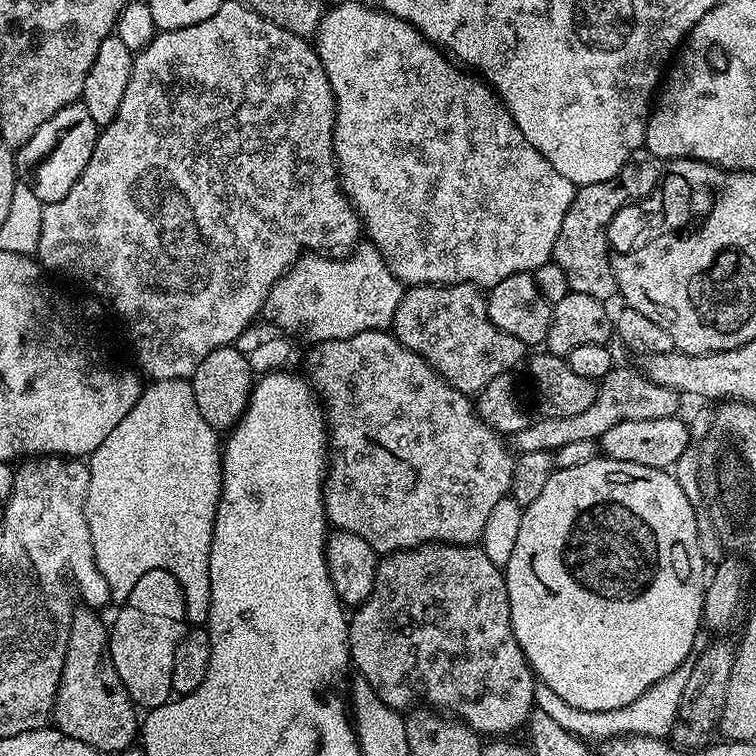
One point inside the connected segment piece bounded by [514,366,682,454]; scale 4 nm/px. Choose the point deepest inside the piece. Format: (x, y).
(624, 395)

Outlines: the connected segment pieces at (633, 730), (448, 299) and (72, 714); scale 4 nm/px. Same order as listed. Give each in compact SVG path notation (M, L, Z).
M684 660L673 672L666 674L666 678L654 682L654 686L650 686L650 690L646 690L646 694L634 698L634 702L630 702L630 706L622 706L618 710L606 710L605 712L578 710L574 706L562 702L562 698L558 698L558 694L554 694L554 690L550 690L550 686L537 683L535 707L546 710L562 730L571 732L588 742L608 740L612 736L659 736L664 738L671 733L676 724L676 715L682 702L682 690L686 690L686 682L690 682L691 673L692 660Z
M474 284L409 287L402 302L398 302L398 310L394 310L390 328L405 348L414 350L459 392L479 394L498 374L512 372L515 364L526 356L526 346L521 340L490 322L488 297Z
M80 606L73 611L70 642L52 707L51 723L62 734L78 738L78 742L86 742L86 746L118 754L137 743L137 709L122 686L118 670L114 670L114 662L110 658L109 625L105 621L103 624L95 615L99 616L88 606Z

